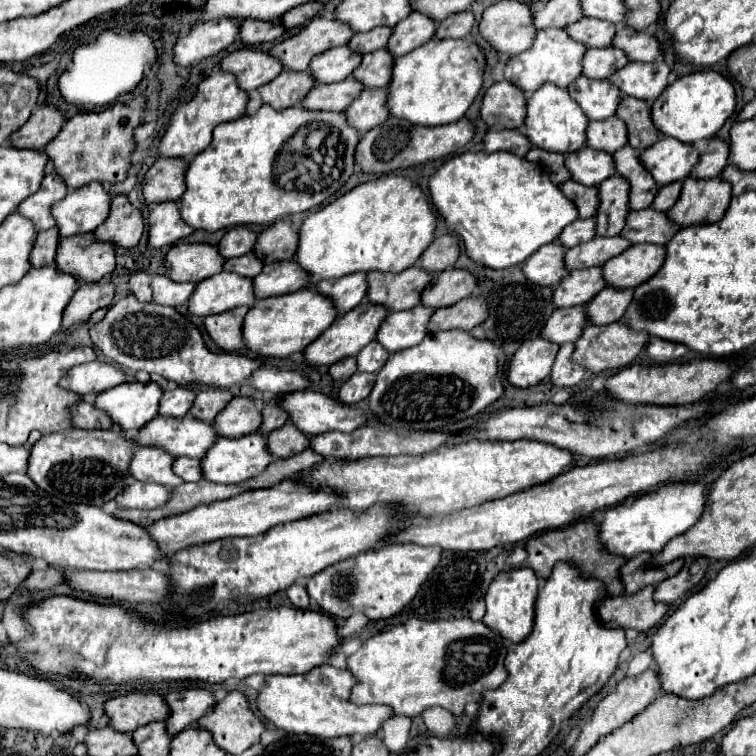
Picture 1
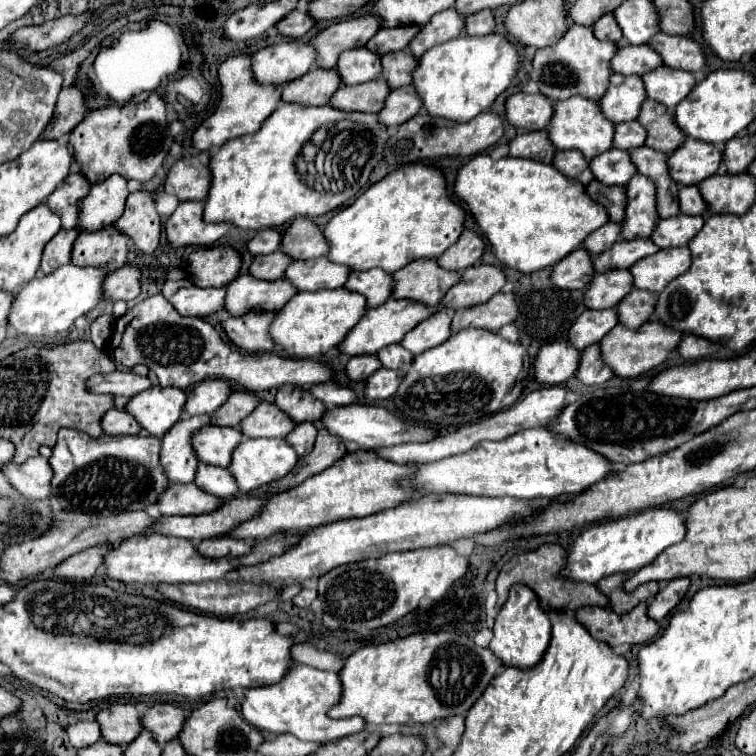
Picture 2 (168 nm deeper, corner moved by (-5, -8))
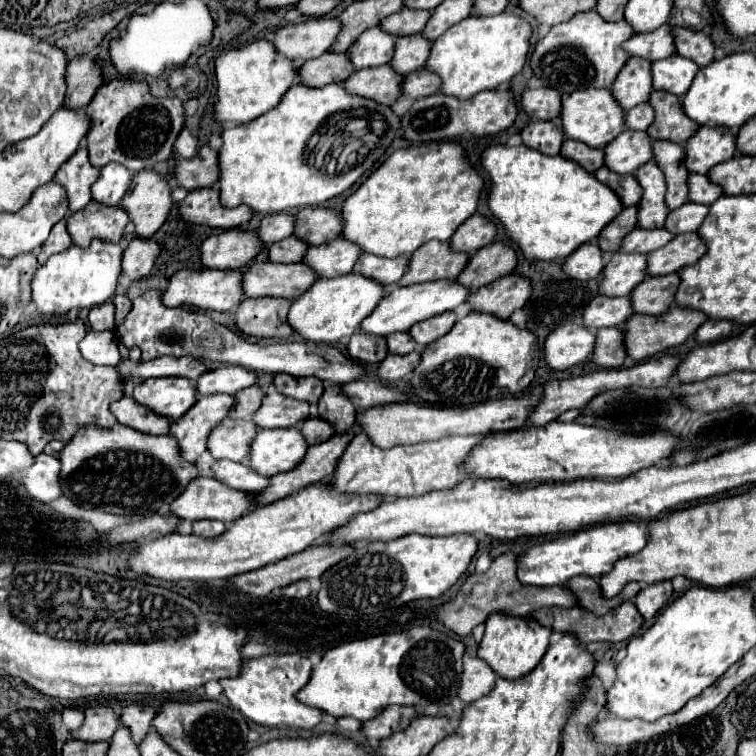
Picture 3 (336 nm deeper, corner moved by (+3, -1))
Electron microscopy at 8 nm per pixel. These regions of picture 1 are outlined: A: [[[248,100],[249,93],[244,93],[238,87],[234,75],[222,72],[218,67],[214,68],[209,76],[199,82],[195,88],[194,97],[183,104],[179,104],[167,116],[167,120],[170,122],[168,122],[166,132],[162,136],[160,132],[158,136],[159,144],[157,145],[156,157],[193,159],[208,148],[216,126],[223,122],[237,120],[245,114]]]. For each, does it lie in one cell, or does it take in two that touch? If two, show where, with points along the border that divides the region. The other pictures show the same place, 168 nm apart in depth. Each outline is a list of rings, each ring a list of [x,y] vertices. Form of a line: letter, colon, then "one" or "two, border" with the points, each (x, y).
A: one

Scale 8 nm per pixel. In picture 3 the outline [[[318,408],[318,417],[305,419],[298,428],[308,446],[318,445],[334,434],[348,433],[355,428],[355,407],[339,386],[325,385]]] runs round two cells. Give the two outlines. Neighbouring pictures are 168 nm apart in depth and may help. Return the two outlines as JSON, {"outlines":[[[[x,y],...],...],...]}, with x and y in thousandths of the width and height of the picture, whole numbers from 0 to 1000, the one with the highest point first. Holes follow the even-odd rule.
{"outlines":[[[[430,509],[421,529],[421,540],[421,550],[440,563],[442,574],[460,573],[464,566],[470,566],[470,538],[448,511]]],[[[409,552],[398,558],[396,563],[397,573],[407,590],[421,589],[433,583],[437,578],[442,578],[442,567],[434,557],[423,554],[423,552]]]]}

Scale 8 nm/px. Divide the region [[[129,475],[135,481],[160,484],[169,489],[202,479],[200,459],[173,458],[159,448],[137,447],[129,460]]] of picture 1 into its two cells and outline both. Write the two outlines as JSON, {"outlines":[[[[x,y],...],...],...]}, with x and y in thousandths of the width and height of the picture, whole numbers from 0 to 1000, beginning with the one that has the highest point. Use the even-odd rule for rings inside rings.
{"outlines":[[[[181,591],[171,608],[171,628],[179,636],[212,640],[224,647],[242,640],[228,622],[231,606],[210,593]]],[[[237,604],[229,608],[228,622],[242,635],[242,639],[262,638],[267,634],[265,623],[265,607]]]]}

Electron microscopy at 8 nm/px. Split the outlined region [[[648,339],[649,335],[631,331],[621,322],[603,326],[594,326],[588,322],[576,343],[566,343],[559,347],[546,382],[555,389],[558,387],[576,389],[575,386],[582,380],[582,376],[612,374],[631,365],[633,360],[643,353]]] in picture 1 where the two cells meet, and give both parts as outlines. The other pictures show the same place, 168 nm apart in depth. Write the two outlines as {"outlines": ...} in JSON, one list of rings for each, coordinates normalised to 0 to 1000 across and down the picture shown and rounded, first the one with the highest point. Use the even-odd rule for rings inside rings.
{"outlines":[[[[778,426],[767,447],[759,454],[761,460],[755,478],[772,485],[780,499],[798,493],[810,495],[810,492],[835,483],[837,476],[851,467],[857,448],[860,448],[858,443],[835,438],[821,426],[798,431],[786,431]]],[[[759,454],[743,455],[735,467],[735,475],[733,475],[731,484],[722,501],[722,505],[734,515],[738,512],[762,515],[761,511],[770,503],[770,497],[776,497],[772,485],[755,478],[759,460]]]]}

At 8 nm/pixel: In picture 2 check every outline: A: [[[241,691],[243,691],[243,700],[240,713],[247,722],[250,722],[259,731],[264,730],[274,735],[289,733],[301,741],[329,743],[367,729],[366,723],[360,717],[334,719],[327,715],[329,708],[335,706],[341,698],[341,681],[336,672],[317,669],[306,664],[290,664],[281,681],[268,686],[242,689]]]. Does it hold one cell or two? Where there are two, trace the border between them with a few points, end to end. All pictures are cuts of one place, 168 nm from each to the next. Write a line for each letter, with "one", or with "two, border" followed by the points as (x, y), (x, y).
A: one

